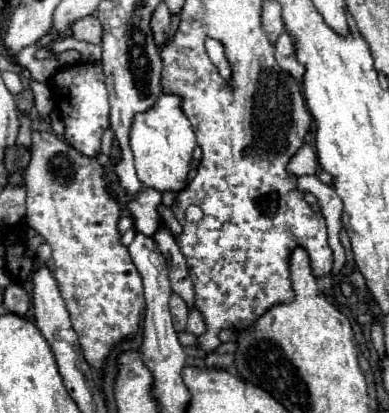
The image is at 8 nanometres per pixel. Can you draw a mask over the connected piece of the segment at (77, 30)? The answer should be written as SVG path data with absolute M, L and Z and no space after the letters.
M86 16L86 18L78 20L72 30L74 30L74 38L76 40L92 42L92 44L100 44L102 42L102 26L100 26L98 18L94 18L94 16Z

